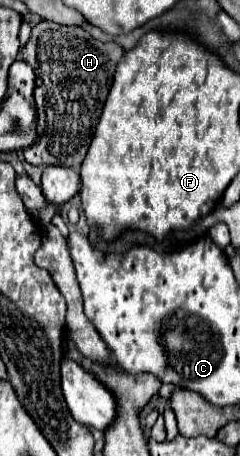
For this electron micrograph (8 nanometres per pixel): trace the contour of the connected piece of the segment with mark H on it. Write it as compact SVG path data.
M42 20L32 28L28 44L22 48L22 58L28 62L36 72L36 132L38 140L34 146L24 150L24 156L34 166L68 166L68 168L80 168L88 146L92 142L96 124L100 120L106 96L110 92L116 66L120 58L124 58L124 48L116 42L100 42L96 40L88 30L80 26L60 26L56 22Z

